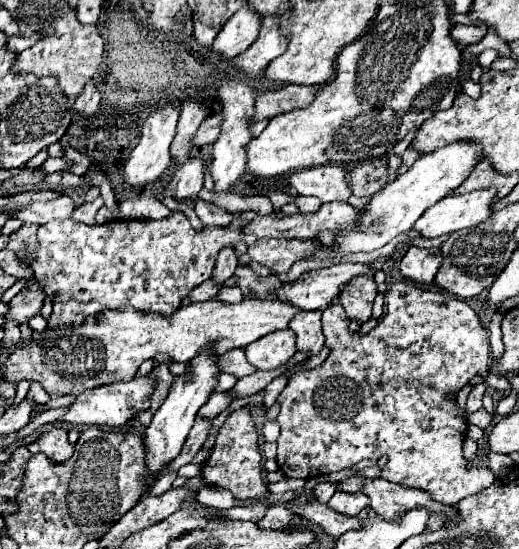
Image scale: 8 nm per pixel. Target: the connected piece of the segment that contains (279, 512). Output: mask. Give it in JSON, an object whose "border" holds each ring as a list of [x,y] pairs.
{"border":[[[276,504],[276,506],[270,506],[268,508],[266,516],[258,522],[258,526],[264,528],[264,530],[282,530],[282,528],[290,526],[292,520],[294,520],[292,512],[288,512],[284,506]]]}

